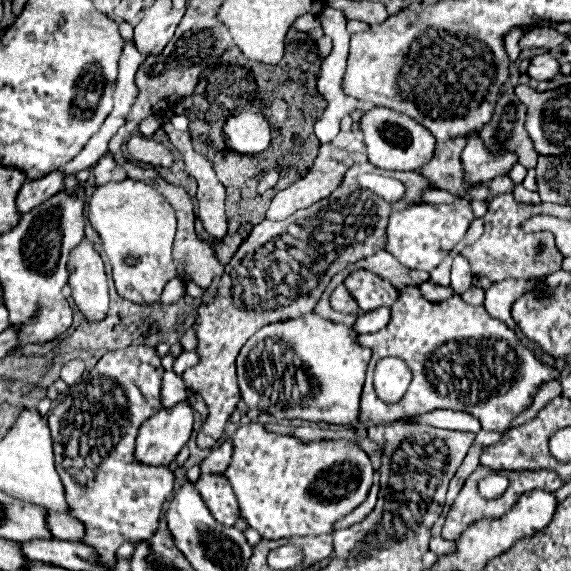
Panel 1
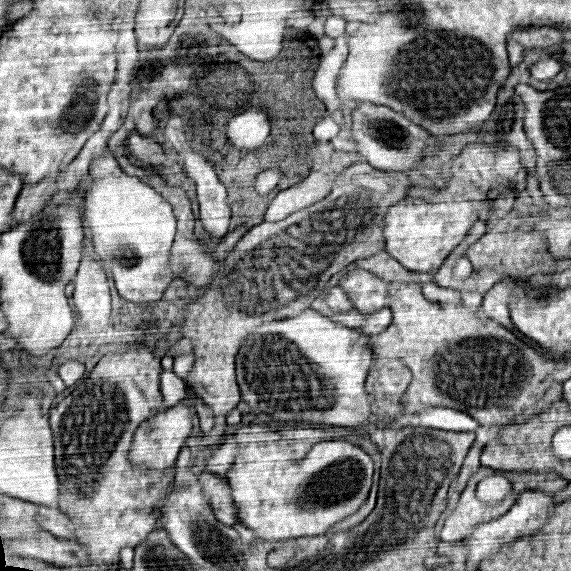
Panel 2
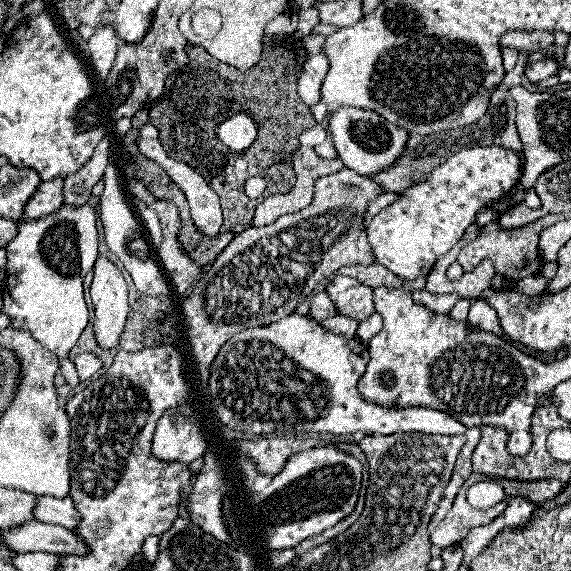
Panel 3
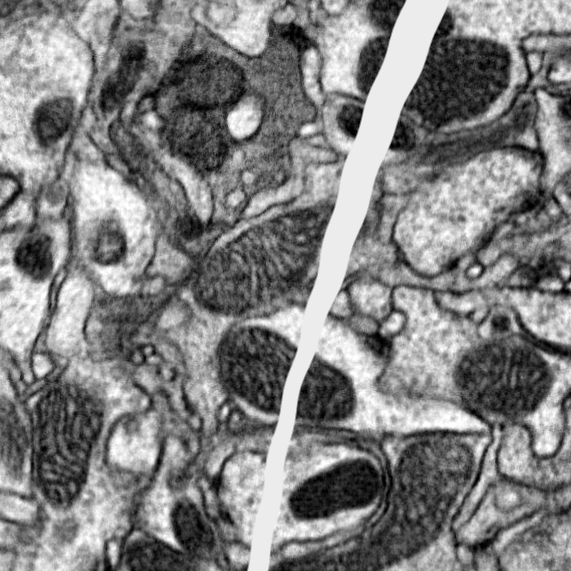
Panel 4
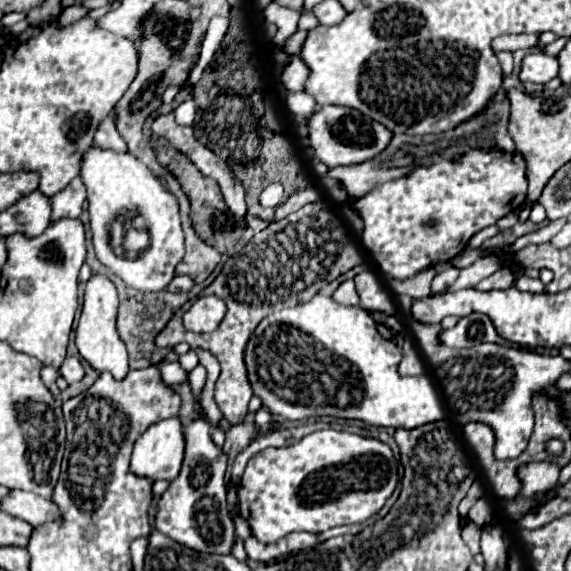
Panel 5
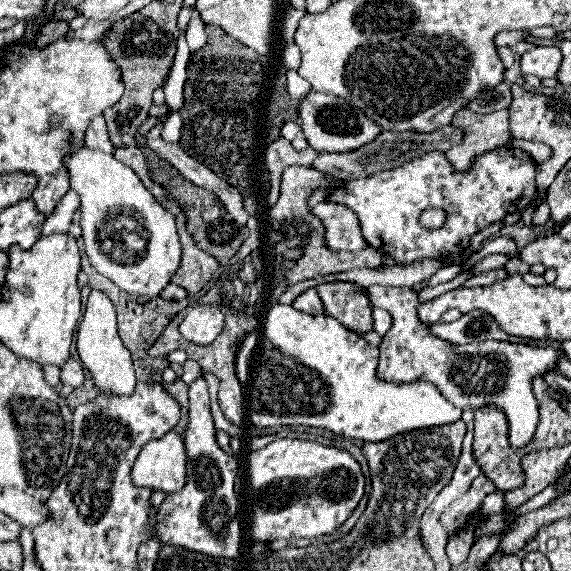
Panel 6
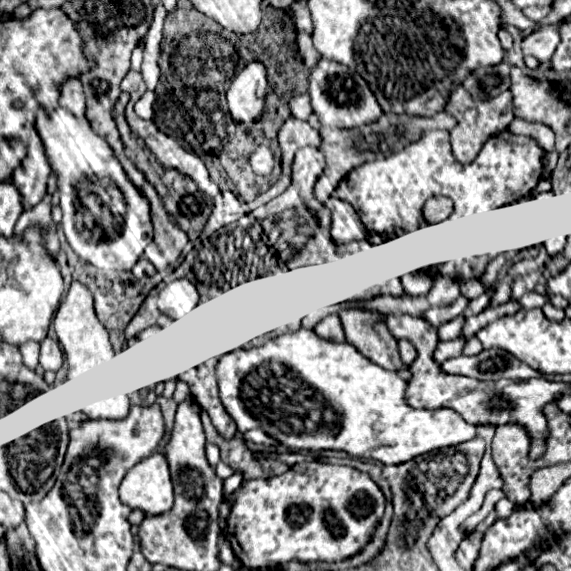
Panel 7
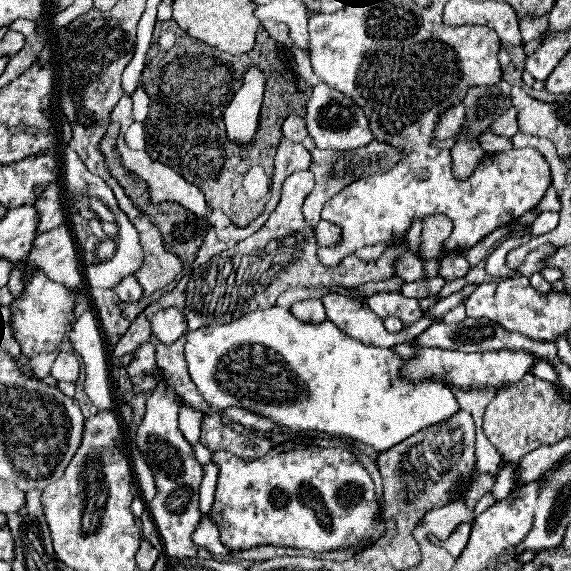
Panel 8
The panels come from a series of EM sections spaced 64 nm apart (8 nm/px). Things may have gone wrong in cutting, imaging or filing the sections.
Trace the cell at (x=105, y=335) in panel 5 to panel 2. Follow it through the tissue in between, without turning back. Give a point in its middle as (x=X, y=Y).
(x=92, y=291)

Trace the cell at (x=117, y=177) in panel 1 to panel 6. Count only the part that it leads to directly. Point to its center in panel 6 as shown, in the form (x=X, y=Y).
(x=97, y=139)

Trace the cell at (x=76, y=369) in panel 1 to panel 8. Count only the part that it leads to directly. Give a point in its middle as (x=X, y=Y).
(x=67, y=368)

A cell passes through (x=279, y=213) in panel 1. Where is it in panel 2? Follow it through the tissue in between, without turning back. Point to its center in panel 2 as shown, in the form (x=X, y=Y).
(x=327, y=166)

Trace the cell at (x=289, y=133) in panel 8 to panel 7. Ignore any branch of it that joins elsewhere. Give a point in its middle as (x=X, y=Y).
(x=302, y=108)

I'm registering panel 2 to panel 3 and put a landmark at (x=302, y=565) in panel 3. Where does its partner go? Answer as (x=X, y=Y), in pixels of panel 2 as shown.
(x=325, y=555)

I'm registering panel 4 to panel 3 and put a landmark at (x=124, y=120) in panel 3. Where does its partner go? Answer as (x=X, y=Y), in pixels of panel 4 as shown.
(x=131, y=107)

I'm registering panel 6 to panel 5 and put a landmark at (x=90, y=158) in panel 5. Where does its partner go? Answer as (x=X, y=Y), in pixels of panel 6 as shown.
(x=85, y=166)

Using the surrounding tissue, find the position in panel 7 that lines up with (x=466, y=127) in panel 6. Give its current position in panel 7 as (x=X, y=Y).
(x=469, y=109)

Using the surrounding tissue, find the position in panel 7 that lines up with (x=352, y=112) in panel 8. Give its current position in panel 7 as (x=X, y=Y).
(x=349, y=83)

